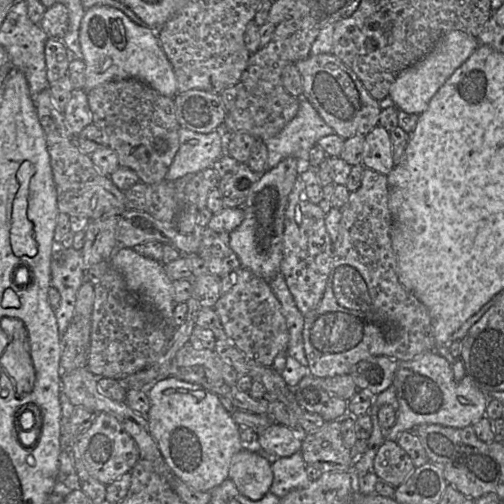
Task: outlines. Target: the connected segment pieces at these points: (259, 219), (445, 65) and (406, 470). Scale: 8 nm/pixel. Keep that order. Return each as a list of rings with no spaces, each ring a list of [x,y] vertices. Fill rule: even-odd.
[[[287,157],[275,167],[268,169],[263,174],[259,174],[259,179],[251,186],[249,195],[241,207],[244,212],[243,221],[229,233],[229,246],[237,255],[241,267],[250,270],[254,275],[265,280],[267,283],[277,273],[280,273],[280,262],[283,256],[284,211],[288,195],[299,173],[310,168],[312,167],[301,167],[295,158]]]
[[[453,30],[443,35],[424,58],[402,70],[392,82],[389,97],[394,106],[409,114],[423,113],[441,86],[478,46],[478,39],[463,31]]]
[[[385,440],[378,449],[373,466],[378,478],[394,488],[403,483],[416,468],[405,450],[390,440]]]

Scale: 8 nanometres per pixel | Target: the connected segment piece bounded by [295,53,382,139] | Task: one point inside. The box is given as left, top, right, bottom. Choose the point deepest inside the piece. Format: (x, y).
(333, 89)

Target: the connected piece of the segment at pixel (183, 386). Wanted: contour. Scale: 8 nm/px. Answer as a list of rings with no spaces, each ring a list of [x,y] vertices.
[[[174,377],[146,389],[150,409],[146,416],[150,433],[172,475],[189,487],[210,492],[228,478],[232,457],[243,449],[257,452],[271,464],[279,457],[263,450],[256,441],[242,443],[238,425],[217,394]]]

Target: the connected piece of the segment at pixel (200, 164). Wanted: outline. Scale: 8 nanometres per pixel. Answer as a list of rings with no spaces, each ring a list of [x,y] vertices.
[[[180,127],[179,149],[165,175],[166,181],[176,181],[194,175],[214,163],[226,153],[227,136],[222,129],[210,133],[196,133]]]

